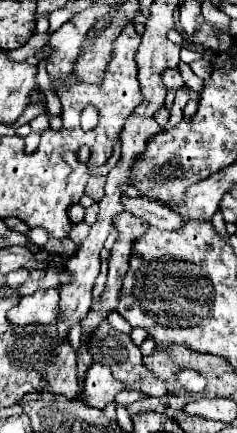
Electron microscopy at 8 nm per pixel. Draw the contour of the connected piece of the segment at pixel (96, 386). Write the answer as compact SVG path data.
M92 364L86 380L84 380L84 392L82 392L82 400L88 406L94 406L98 410L102 410L108 402L114 402L114 396L124 390L122 382L118 382L112 374L108 366L102 364Z

